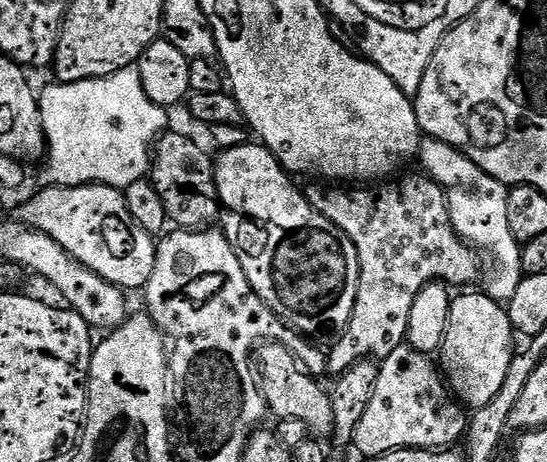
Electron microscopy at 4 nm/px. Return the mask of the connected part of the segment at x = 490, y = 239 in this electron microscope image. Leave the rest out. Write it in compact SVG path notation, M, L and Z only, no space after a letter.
M423 139L420 145L420 161L425 175L436 181L446 191L450 217L454 230L461 240L479 253L487 252L494 261L485 265L484 292L499 302L508 302L516 294L516 286L522 281L522 244L508 230L508 194L510 188L492 178L476 162L472 162L460 150L439 140Z

